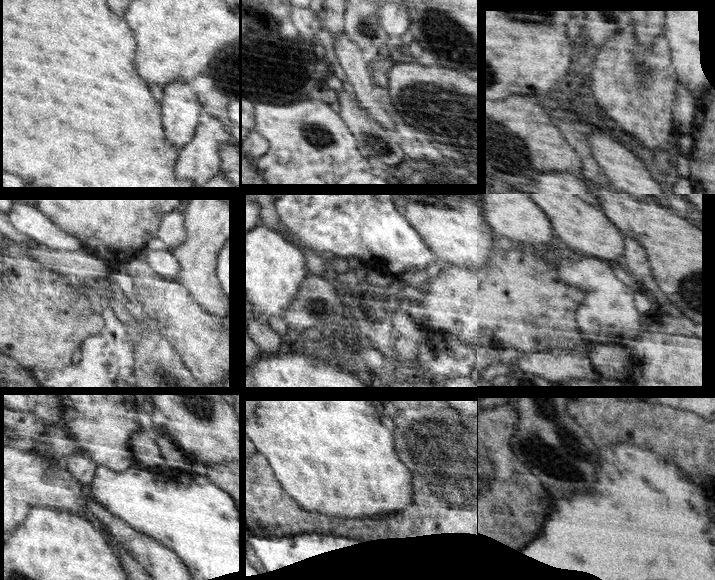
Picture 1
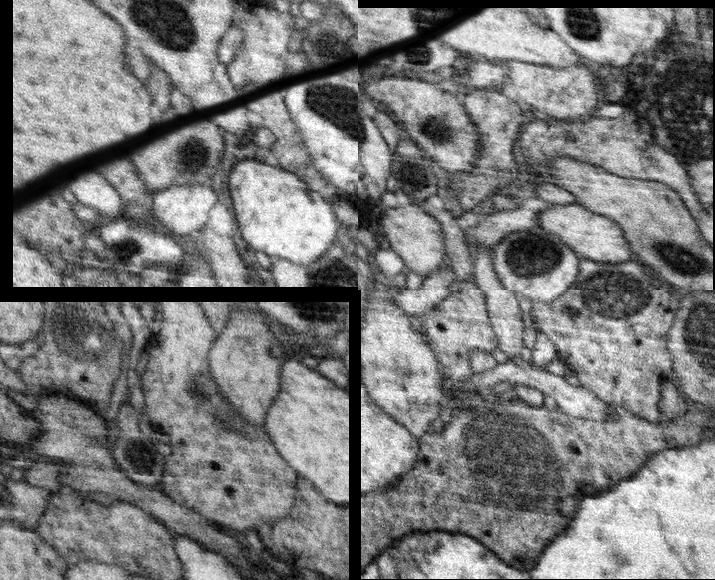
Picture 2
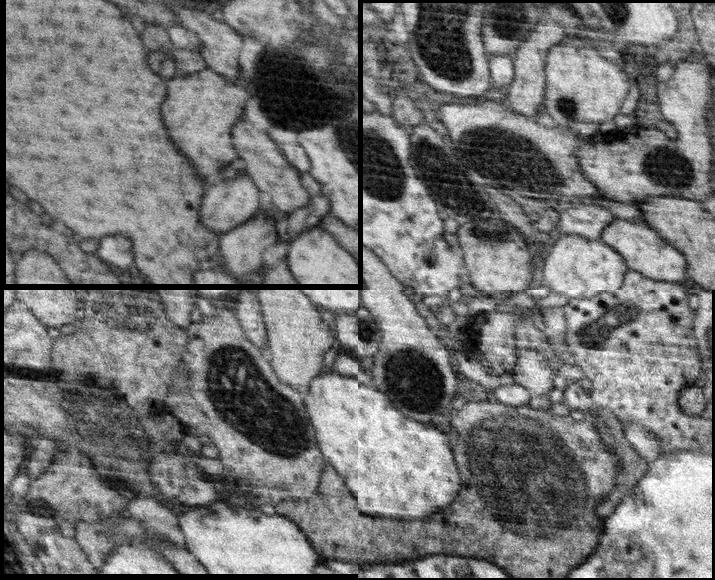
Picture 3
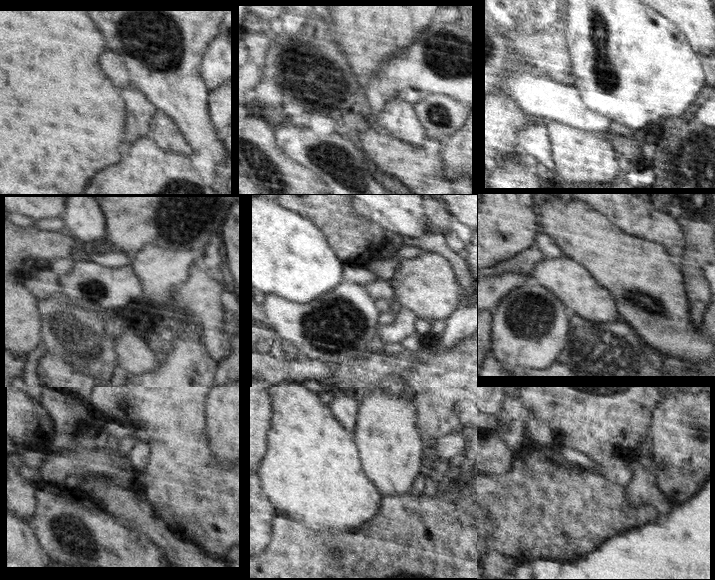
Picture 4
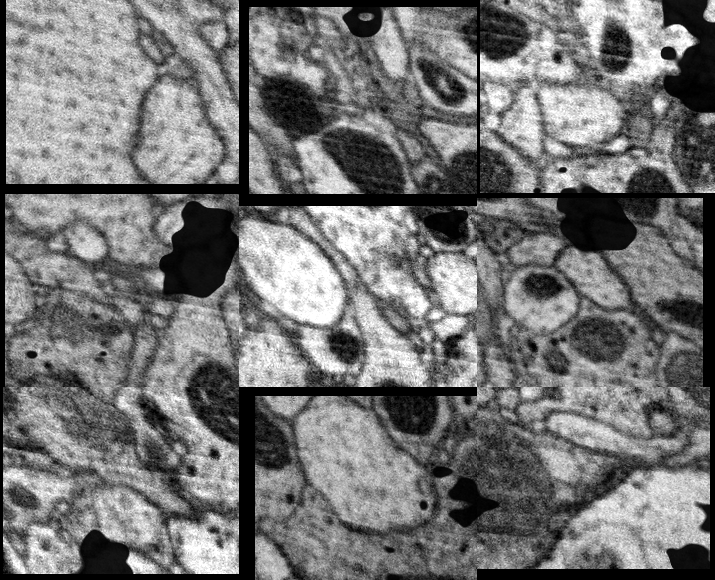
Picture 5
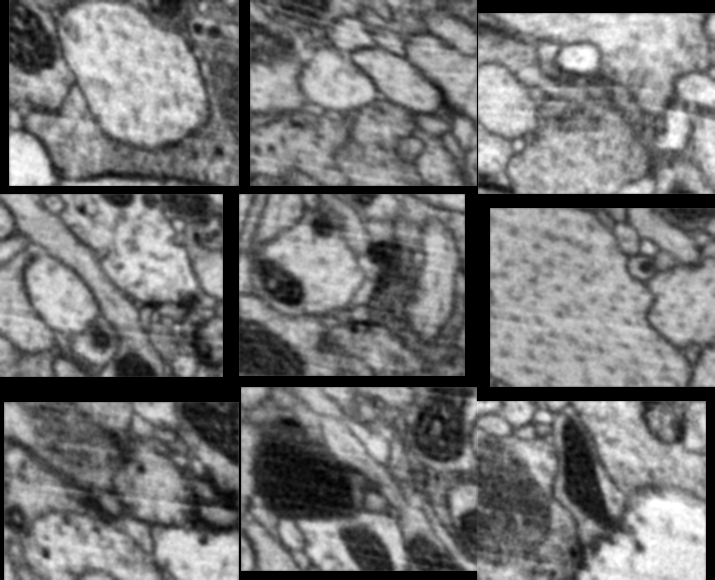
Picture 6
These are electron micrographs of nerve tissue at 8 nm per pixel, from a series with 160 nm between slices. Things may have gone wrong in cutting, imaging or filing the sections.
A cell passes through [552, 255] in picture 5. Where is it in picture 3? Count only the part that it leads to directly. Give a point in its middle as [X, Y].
[589, 221]

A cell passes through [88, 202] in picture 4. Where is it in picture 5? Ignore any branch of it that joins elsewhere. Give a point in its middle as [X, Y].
[88, 244]

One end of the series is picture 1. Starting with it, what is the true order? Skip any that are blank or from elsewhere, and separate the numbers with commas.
1, 6, 3, 5, 2, 4

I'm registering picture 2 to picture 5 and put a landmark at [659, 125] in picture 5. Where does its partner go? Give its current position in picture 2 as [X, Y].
[642, 92]

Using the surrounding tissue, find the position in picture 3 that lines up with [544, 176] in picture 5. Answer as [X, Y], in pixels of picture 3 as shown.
[557, 159]

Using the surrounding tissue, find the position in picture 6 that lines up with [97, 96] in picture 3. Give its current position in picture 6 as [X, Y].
[571, 296]

